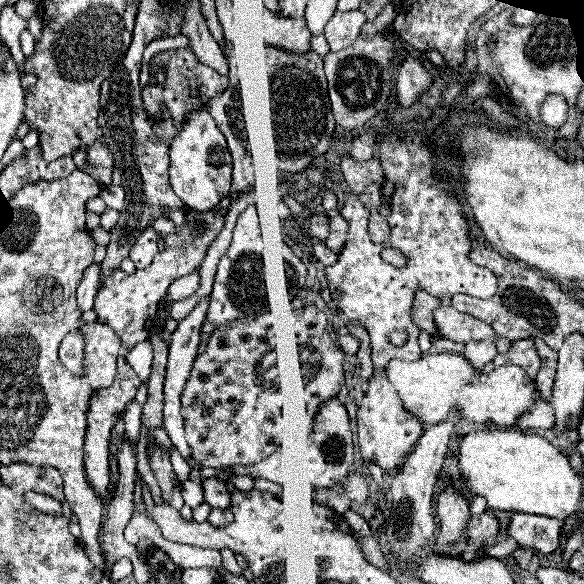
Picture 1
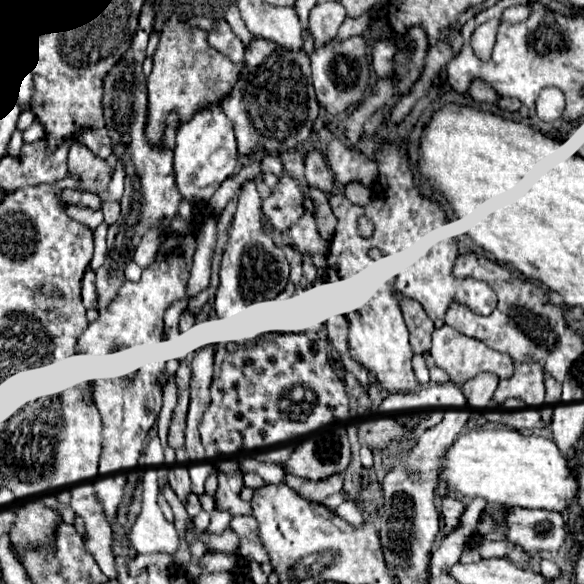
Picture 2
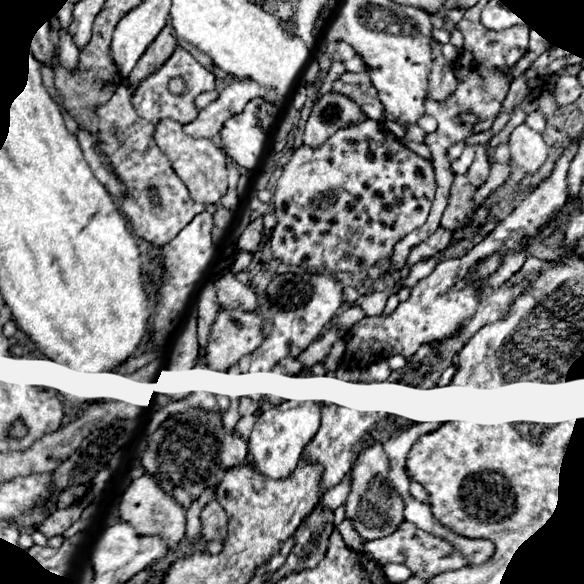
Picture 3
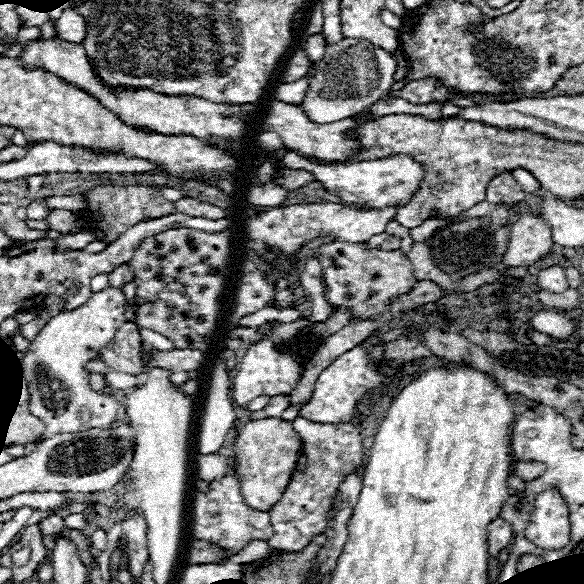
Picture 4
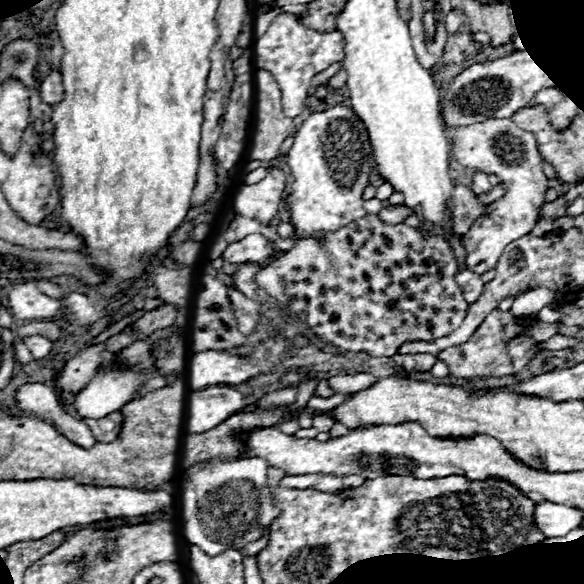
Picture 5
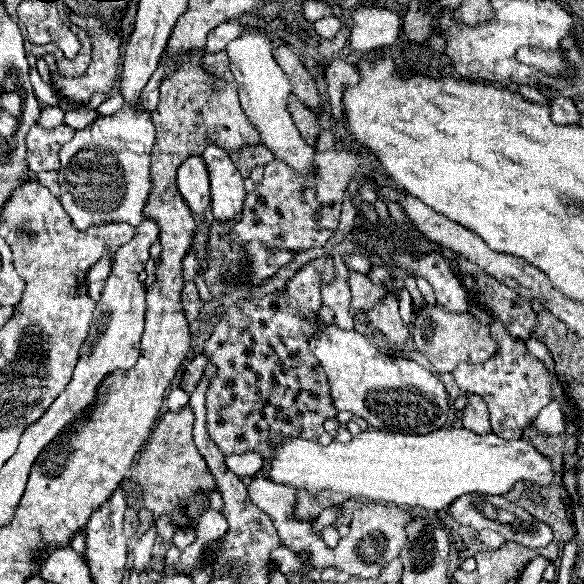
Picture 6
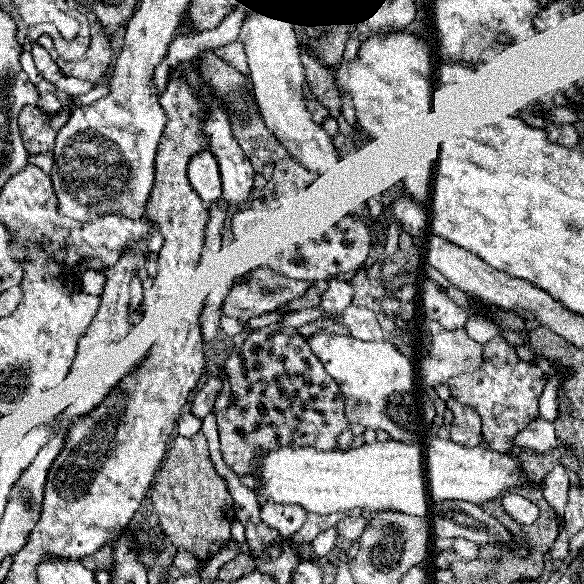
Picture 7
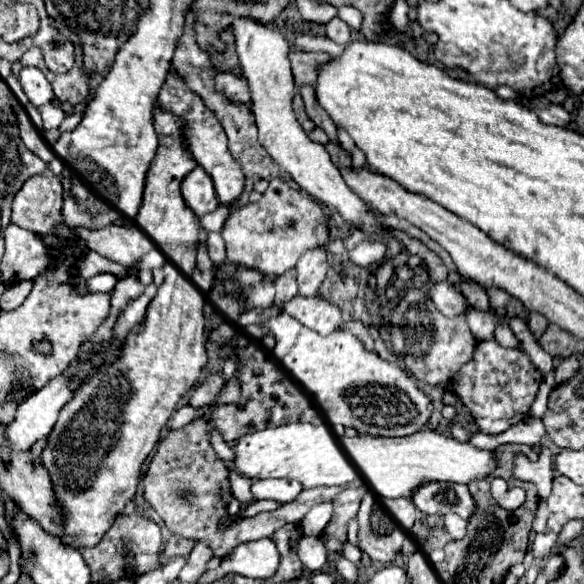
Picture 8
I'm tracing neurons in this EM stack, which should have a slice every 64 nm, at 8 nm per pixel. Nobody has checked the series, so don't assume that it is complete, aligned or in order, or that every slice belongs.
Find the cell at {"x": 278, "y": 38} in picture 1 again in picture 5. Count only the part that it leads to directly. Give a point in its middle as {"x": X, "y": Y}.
{"x": 78, "y": 371}

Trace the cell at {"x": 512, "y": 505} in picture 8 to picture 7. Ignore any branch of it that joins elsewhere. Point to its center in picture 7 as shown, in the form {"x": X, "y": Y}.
{"x": 526, "y": 513}

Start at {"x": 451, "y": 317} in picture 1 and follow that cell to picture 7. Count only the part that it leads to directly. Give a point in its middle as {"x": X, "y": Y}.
{"x": 452, "y": 353}

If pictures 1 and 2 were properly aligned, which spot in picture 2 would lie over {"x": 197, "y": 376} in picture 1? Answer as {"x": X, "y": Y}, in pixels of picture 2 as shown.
{"x": 218, "y": 404}

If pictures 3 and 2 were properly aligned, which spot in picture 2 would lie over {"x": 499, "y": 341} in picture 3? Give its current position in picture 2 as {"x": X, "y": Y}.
{"x": 56, "y": 345}

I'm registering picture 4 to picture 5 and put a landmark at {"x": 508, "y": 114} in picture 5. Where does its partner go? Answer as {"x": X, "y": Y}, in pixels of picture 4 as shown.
{"x": 56, "y": 437}

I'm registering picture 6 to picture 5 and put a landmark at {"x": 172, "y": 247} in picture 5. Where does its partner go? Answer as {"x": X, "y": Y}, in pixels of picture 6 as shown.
{"x": 383, "y": 169}

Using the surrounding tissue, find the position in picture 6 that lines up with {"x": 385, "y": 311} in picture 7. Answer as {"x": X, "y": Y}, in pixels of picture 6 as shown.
{"x": 357, "y": 293}

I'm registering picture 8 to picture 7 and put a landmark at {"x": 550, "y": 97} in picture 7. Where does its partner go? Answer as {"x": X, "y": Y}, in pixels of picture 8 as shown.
{"x": 544, "y": 84}

